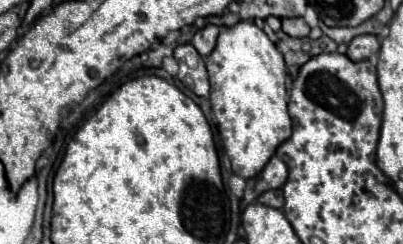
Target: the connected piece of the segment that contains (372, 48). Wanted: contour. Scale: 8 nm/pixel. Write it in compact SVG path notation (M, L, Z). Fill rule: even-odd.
M360 35L358 39L352 39L348 43L348 59L358 63L364 59L370 59L372 55L376 55L380 51L380 41L374 35Z

